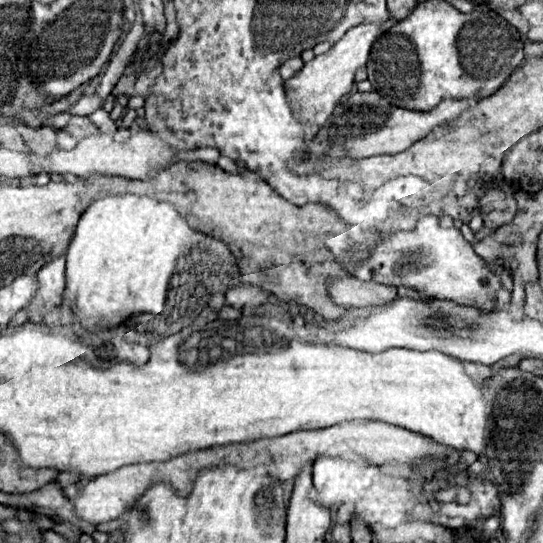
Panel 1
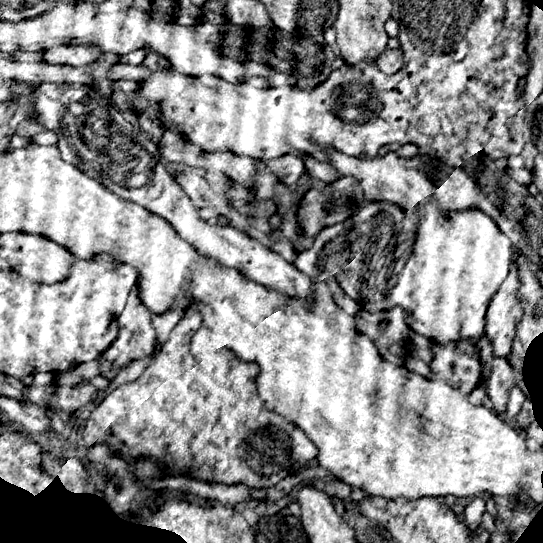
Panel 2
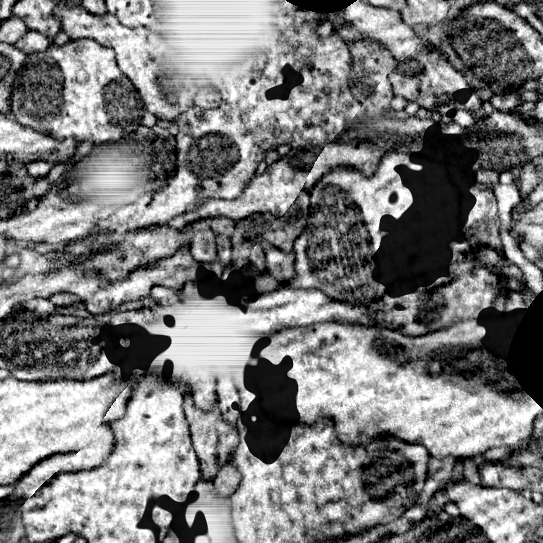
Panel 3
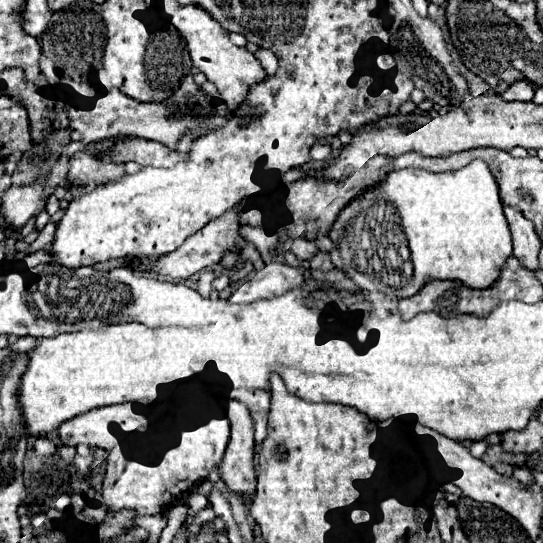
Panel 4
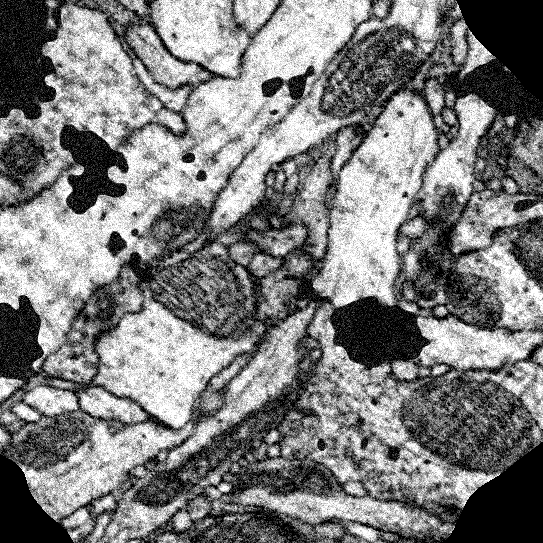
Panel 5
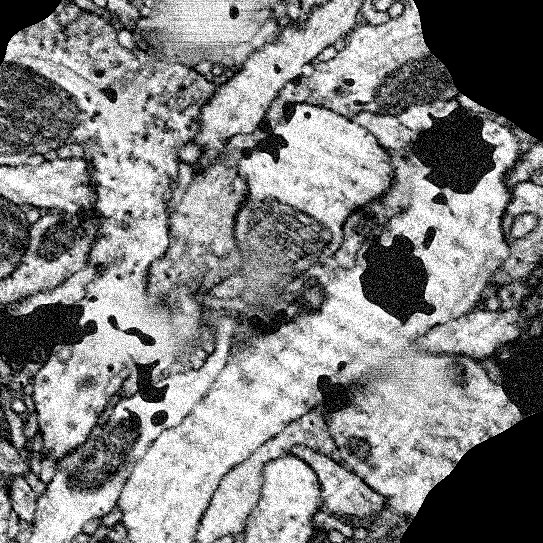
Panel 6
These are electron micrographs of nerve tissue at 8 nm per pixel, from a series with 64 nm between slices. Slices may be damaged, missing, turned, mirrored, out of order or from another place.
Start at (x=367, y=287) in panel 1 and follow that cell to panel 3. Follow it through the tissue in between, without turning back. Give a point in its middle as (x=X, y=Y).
(x=204, y=249)

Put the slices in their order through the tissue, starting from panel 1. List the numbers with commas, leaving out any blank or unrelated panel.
1, 6, 4, 5, 2, 3

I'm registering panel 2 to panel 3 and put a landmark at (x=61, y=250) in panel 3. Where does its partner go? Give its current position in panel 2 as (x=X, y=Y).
(x=179, y=80)

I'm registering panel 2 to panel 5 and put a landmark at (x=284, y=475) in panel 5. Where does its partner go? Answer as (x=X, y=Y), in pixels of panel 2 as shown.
(x=540, y=147)

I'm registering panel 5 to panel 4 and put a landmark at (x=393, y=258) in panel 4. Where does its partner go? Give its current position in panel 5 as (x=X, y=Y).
(x=174, y=291)

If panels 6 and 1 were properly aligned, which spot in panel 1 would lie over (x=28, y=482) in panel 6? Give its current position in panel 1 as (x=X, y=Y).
(x=522, y=287)

